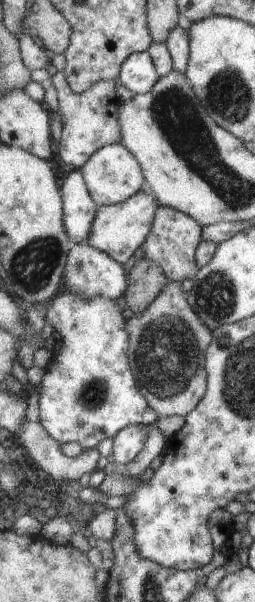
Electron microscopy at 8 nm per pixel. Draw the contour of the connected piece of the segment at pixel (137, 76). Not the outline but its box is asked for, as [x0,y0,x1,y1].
[118,51,160,94]

